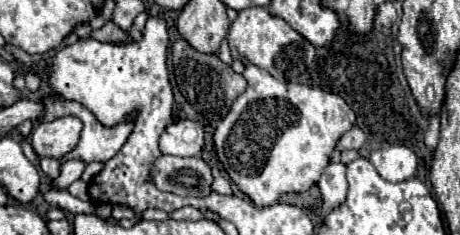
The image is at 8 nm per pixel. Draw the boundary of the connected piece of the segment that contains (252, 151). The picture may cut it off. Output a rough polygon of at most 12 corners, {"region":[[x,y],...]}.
{"region":[[246,66],[214,132],[256,206],[308,192],[356,116]]}

